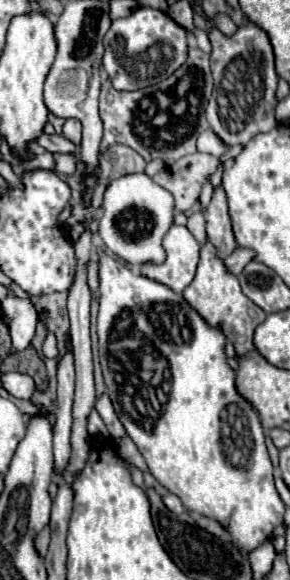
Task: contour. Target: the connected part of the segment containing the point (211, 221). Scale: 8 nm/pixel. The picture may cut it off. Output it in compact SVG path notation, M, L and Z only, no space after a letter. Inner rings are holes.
M221 188L213 192L213 200L205 210L205 220L207 220L207 236L217 250L217 258L227 258L229 254L233 254L237 244L231 232L231 218L227 212L225 192Z

